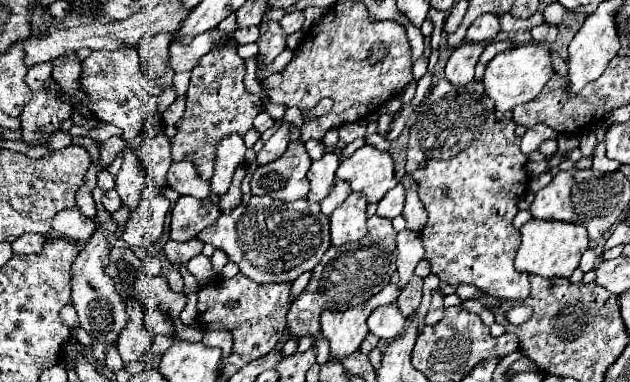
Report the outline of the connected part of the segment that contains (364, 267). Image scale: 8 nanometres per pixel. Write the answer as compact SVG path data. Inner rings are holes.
M370 216L368 218L368 234L364 240L344 246L330 246L322 260L312 270L312 278L304 292L290 304L288 310L288 338L300 340L304 336L312 336L316 350L318 364L326 364L330 360L328 350L324 350L322 344L322 332L320 332L320 314L324 310L348 310L354 306L364 304L374 294L378 294L388 282L390 274L396 270L396 230L392 228L392 220L382 216Z

